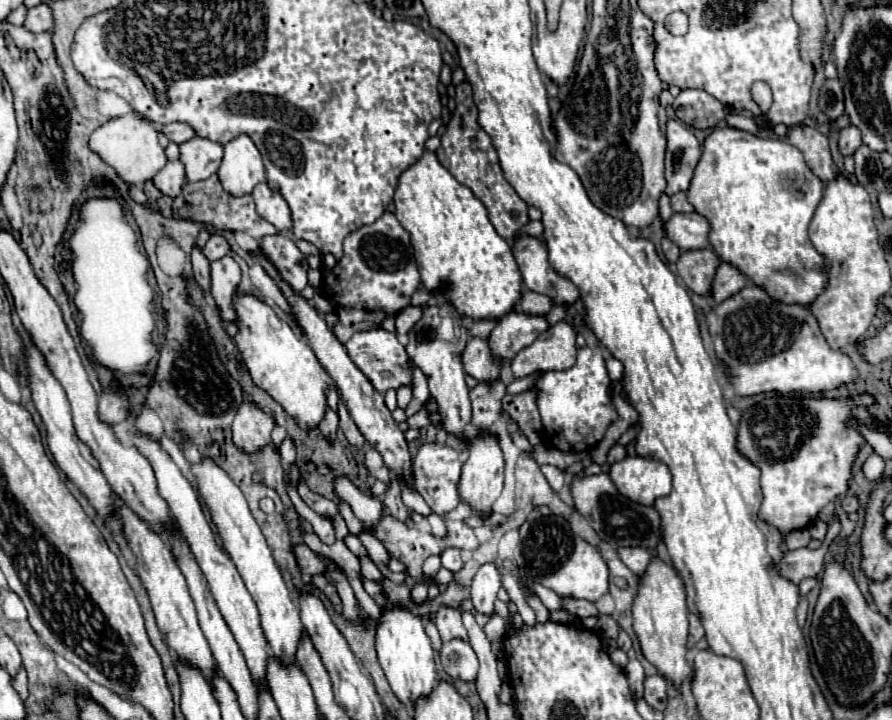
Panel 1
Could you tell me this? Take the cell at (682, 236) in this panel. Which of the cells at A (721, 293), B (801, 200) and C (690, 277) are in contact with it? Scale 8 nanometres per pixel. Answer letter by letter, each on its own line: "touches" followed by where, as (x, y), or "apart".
A: apart
B: touches (709, 223)
C: touches (695, 249)

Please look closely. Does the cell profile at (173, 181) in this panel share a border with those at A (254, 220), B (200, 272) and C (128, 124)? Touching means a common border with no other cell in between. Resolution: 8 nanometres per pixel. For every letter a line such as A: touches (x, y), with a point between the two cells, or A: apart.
A: touches (181, 191)
B: apart
C: touches (159, 170)

